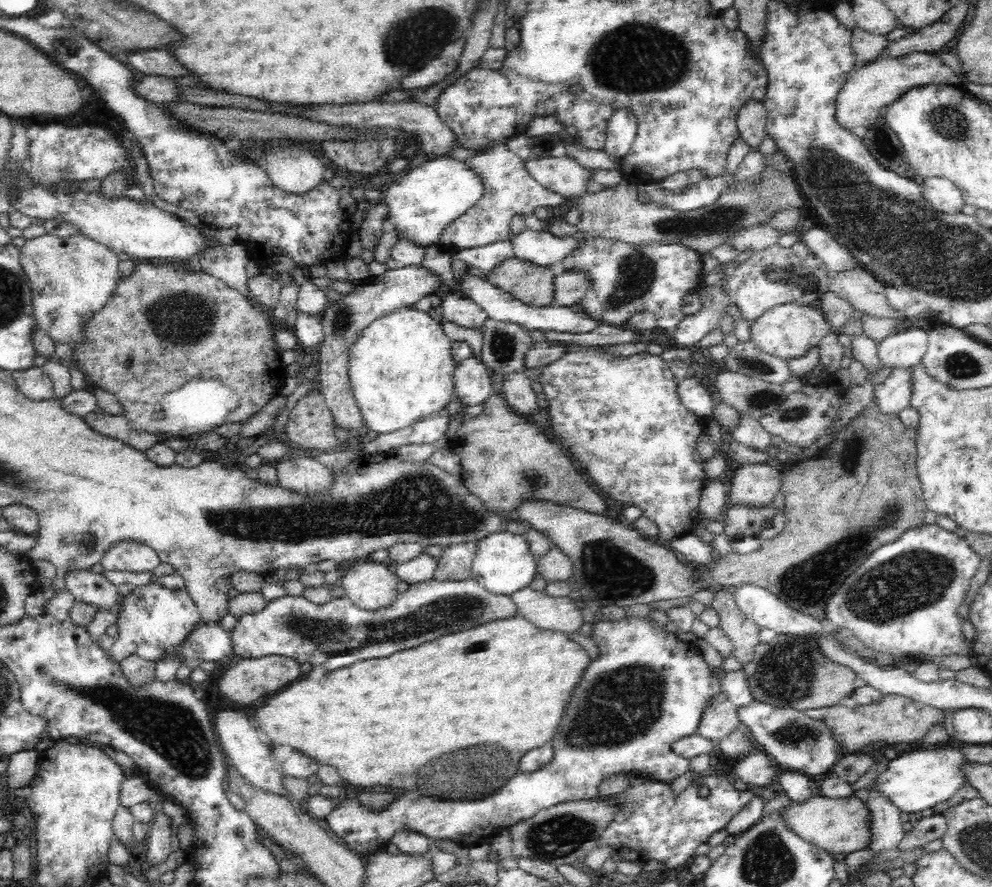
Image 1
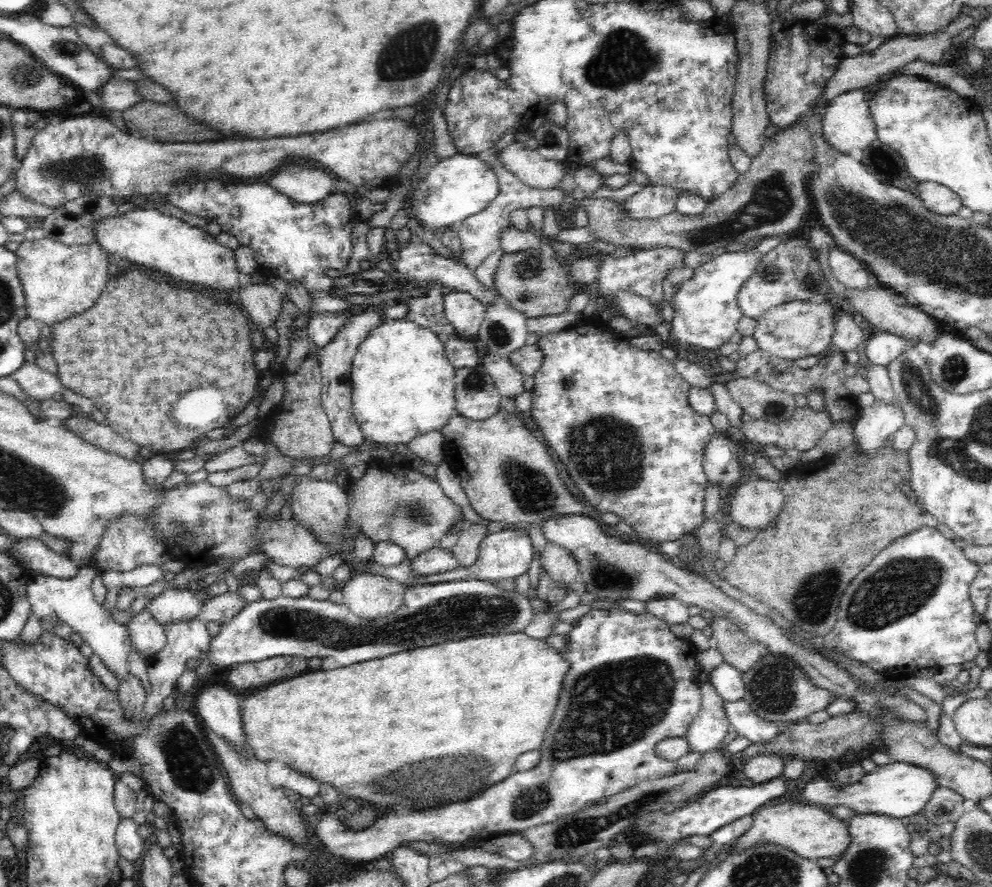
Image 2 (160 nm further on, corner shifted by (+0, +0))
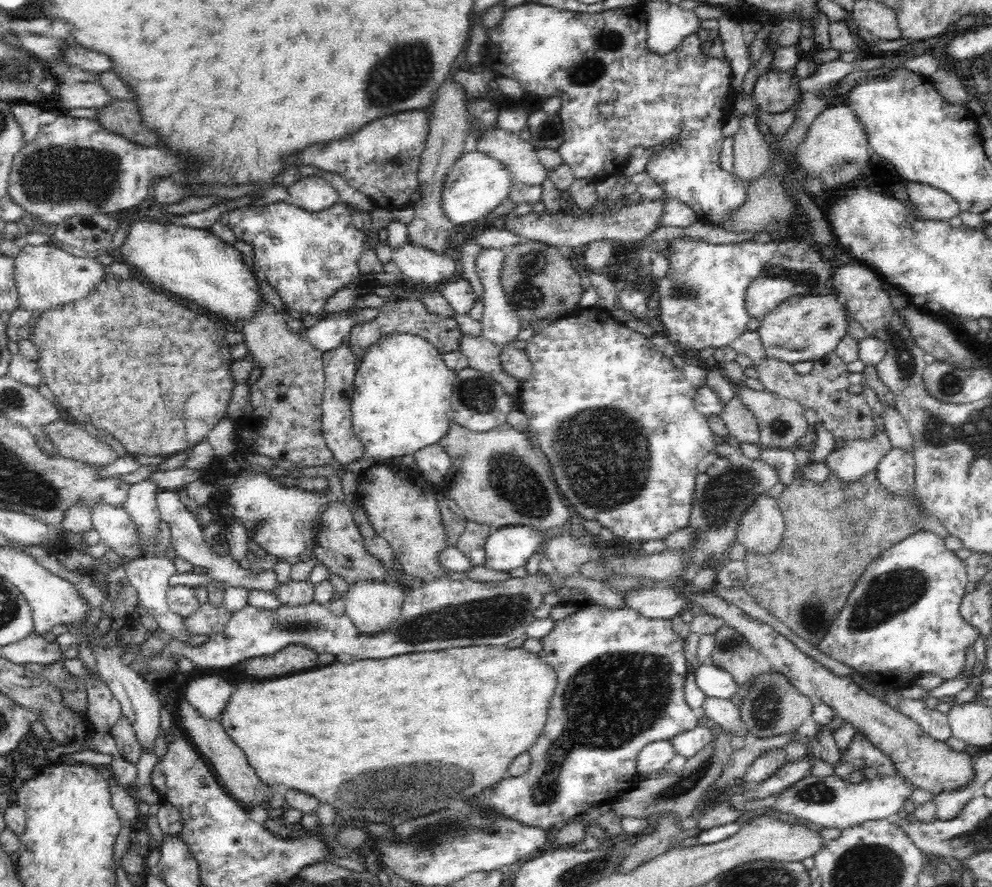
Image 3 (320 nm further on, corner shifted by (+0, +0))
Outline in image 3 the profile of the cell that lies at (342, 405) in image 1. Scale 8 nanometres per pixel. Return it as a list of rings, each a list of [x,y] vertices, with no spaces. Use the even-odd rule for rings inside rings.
[[[348,342],[336,346],[334,350],[323,353],[325,374],[325,390],[321,404],[322,433],[326,447],[330,448],[337,466],[343,467],[357,462],[365,454],[365,447],[354,435],[351,398],[354,392],[354,379],[358,366],[358,356],[353,353],[353,346]]]

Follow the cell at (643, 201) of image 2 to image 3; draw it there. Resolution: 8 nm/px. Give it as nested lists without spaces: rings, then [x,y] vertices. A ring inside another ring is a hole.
[[[642,198],[639,203],[633,205],[621,206],[617,212],[610,217],[602,217],[598,213],[597,216],[590,218],[572,218],[572,216],[557,216],[550,212],[537,214],[530,212],[526,216],[508,216],[508,220],[504,220],[504,228],[518,236],[530,238],[530,240],[544,243],[550,246],[561,248],[563,251],[583,248],[589,242],[599,241],[603,238],[612,239],[619,244],[637,244],[641,242],[651,232],[656,230],[662,214],[664,214],[663,200]]]

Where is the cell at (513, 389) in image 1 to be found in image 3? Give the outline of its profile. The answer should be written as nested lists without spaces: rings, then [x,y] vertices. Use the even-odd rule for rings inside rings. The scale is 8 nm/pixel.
[[[461,334],[459,350],[468,359],[468,368],[473,368],[481,375],[493,376],[508,394],[514,395],[519,392],[521,382],[513,376],[502,372],[499,359],[501,349],[492,344],[492,341],[474,337],[470,334]]]

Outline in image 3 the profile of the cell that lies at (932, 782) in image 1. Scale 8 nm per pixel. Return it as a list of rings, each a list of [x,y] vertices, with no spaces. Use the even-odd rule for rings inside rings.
[[[806,774],[800,781],[795,782],[788,789],[784,789],[782,793],[776,793],[773,797],[768,797],[763,804],[770,808],[772,814],[786,814],[788,818],[801,819],[801,822],[814,823],[819,828],[850,828],[850,826],[858,826],[862,822],[870,820],[891,819],[896,816],[898,810],[904,806],[904,801],[910,799],[910,790],[913,783],[905,775],[878,775],[875,779],[866,779],[862,782],[851,783],[840,776],[814,776]]]

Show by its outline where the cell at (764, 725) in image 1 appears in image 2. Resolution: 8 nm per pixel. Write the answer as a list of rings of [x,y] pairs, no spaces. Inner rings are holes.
[[[742,699],[738,702],[725,702],[724,710],[732,724],[732,728],[738,732],[738,736],[744,736],[750,742],[765,744],[780,737],[794,722],[777,722],[776,719],[762,718]]]

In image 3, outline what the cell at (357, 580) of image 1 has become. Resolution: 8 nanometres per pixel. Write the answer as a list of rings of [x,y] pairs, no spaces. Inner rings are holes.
[[[363,579],[350,585],[346,595],[345,614],[362,634],[390,630],[398,620],[406,593],[394,582]]]

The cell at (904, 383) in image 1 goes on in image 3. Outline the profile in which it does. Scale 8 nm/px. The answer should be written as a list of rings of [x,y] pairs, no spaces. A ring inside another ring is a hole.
[[[877,429],[868,439],[844,441],[843,447],[834,449],[825,460],[830,473],[837,474],[844,483],[854,483],[874,471],[891,449],[888,432]]]

